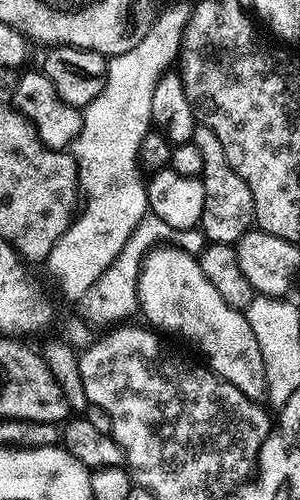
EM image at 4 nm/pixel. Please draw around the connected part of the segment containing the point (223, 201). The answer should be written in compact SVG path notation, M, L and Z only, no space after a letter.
M198 123L194 126L192 142L200 151L202 160L202 182L204 183L204 215L200 226L206 232L206 241L234 245L255 224L252 191L248 191L248 183L232 171L228 163L228 155L224 155L224 147L220 147L220 139L207 125Z

